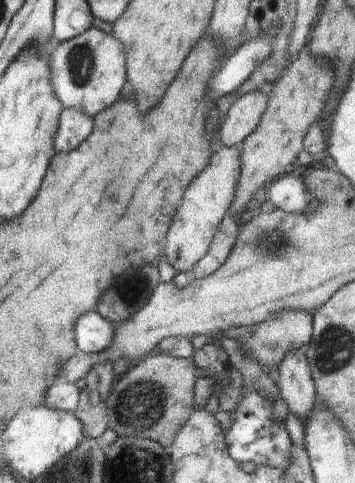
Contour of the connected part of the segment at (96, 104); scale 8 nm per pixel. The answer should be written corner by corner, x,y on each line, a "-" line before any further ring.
91,27
81,35
60,42
55,47
55,51
51,53
51,72
55,95
62,100
64,109
75,107
93,118
94,115
97,115
109,105
117,103
117,99
121,95
121,87
125,85
125,51
123,51
123,45
112,34

